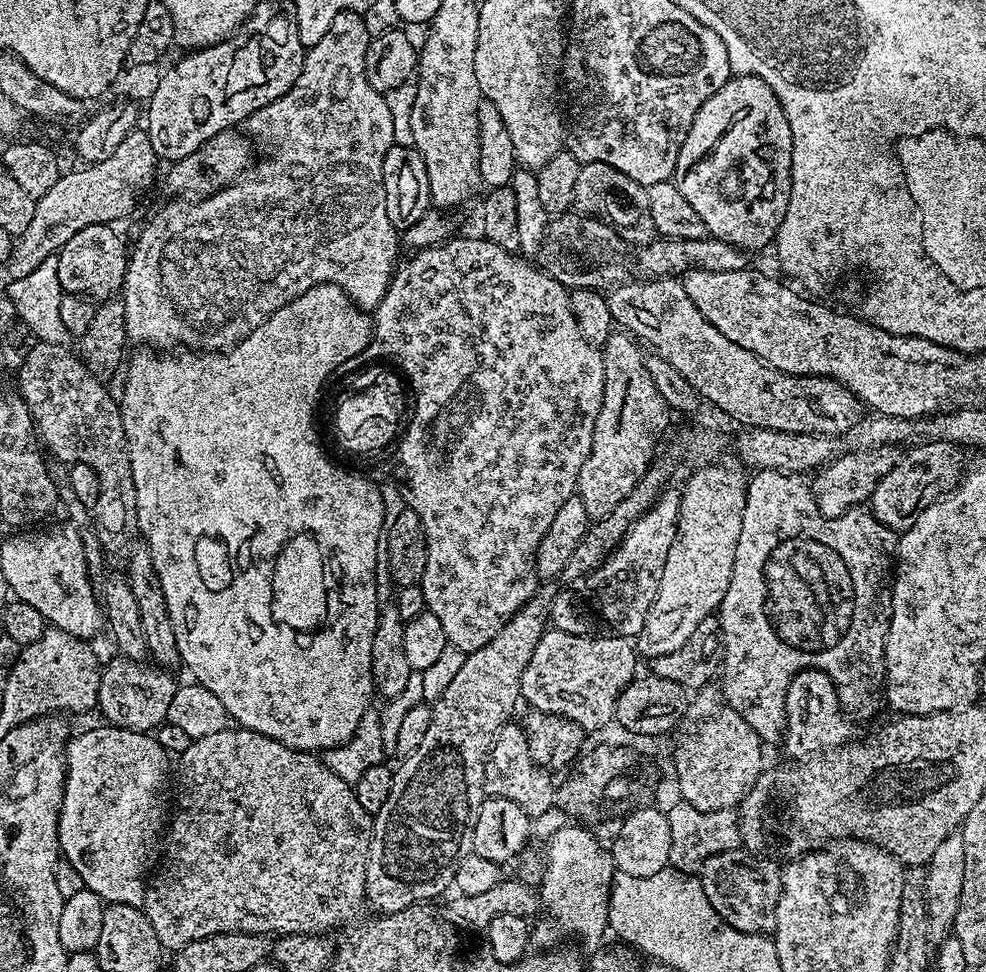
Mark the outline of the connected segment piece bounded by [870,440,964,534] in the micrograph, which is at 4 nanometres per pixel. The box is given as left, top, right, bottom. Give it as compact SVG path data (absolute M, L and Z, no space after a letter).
M930 440L917 443L907 451L901 455L894 470L890 470L890 474L886 474L886 478L878 482L870 501L870 511L897 534L903 534L910 526L914 526L918 514L922 514L926 506L948 495L962 479L960 463L963 462L964 456L960 453L963 452L961 445Z

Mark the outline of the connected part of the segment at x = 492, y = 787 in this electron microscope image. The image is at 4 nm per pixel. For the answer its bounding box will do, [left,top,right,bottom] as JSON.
[484,722,557,818]

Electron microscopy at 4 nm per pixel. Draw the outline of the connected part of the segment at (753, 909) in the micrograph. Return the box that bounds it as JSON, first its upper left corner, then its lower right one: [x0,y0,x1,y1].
[698,850,782,934]

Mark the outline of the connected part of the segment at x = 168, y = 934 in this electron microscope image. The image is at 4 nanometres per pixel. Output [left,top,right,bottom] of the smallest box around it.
[142,726,372,950]

